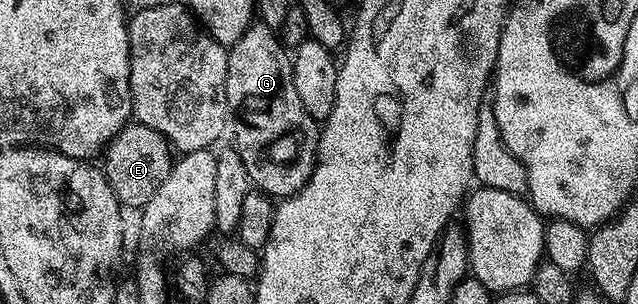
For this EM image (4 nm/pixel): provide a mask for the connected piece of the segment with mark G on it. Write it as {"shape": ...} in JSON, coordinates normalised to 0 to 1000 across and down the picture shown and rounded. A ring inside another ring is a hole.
{"shape":[[[400,66],[382,102],[382,115],[376,115],[371,141],[359,151],[357,161],[357,247],[354,250],[354,355],[357,362],[359,395],[364,401],[364,438],[367,424],[365,487],[373,493],[376,523],[382,523],[382,549],[389,549],[389,576],[393,599],[409,632],[422,641],[429,655],[447,655],[467,635],[483,602],[483,589],[489,576],[489,563],[498,543],[498,444],[502,434],[500,401],[489,391],[489,378],[483,378],[483,365],[476,365],[476,339],[470,339],[470,313],[464,313],[464,286],[458,273],[458,220],[461,204],[456,178],[451,171],[450,151],[444,148],[437,112],[425,89],[417,86],[411,69]]]}

